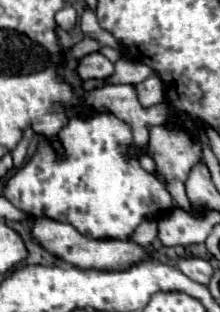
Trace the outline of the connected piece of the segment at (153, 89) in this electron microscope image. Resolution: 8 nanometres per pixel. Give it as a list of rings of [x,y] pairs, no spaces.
[[[152,74],[152,78],[146,78],[136,86],[140,86],[140,104],[144,108],[160,104],[164,100],[164,84],[160,82],[160,78],[156,78],[156,74]]]

